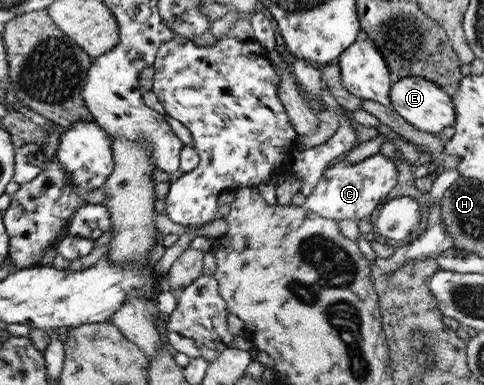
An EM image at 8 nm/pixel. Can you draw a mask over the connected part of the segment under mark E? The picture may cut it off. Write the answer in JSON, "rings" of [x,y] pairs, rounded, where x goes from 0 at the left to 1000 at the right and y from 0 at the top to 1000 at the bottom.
{"rings":[[[862,197],[816,203],[810,216],[806,257],[810,262],[808,283],[841,319],[870,340],[911,351],[919,335],[934,330],[942,317],[942,294],[936,288],[932,252],[909,229],[909,221],[886,205]]]}

